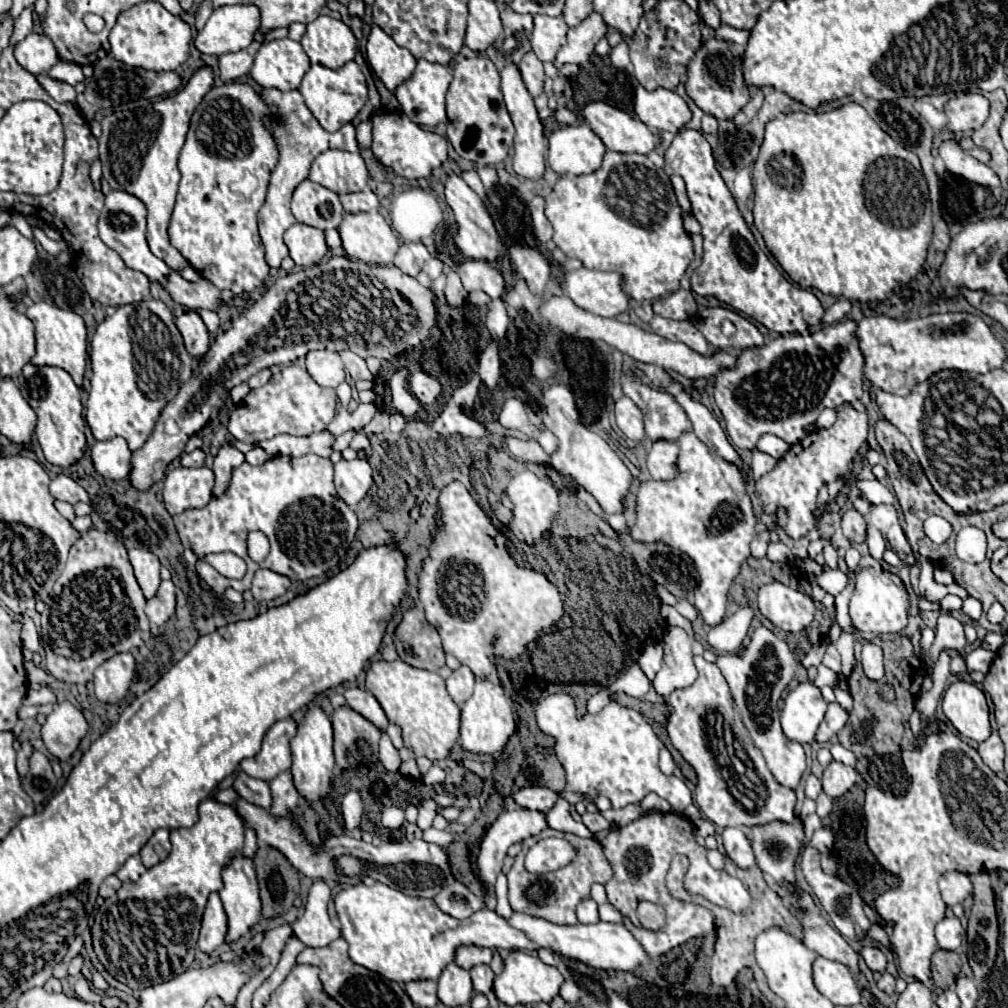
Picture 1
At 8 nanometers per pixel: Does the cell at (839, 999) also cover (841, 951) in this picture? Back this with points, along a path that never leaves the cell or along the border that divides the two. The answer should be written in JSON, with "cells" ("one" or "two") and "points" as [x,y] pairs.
{"cells":"two","points":[[818,955],[845,964],[854,976],[860,989]]}

